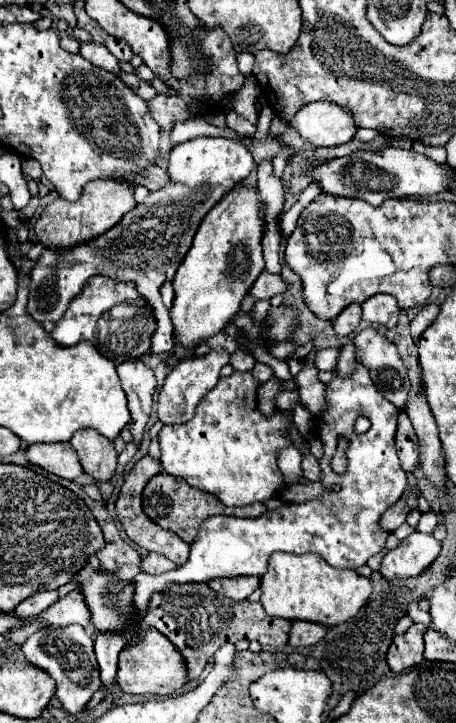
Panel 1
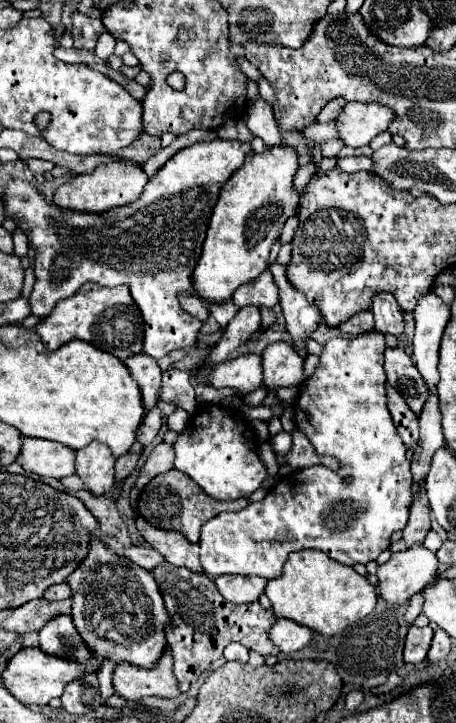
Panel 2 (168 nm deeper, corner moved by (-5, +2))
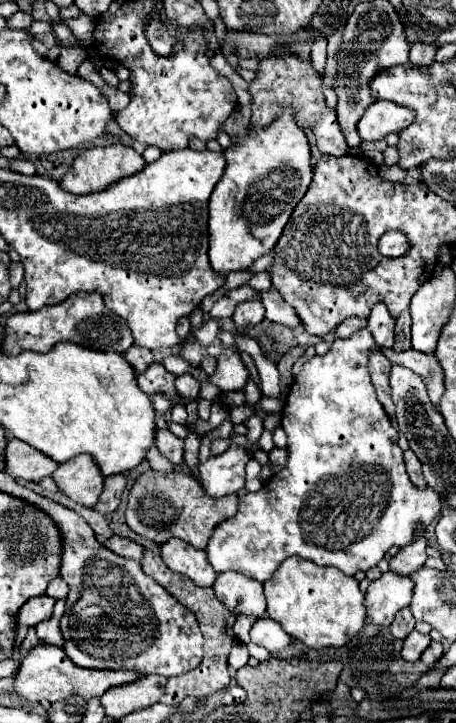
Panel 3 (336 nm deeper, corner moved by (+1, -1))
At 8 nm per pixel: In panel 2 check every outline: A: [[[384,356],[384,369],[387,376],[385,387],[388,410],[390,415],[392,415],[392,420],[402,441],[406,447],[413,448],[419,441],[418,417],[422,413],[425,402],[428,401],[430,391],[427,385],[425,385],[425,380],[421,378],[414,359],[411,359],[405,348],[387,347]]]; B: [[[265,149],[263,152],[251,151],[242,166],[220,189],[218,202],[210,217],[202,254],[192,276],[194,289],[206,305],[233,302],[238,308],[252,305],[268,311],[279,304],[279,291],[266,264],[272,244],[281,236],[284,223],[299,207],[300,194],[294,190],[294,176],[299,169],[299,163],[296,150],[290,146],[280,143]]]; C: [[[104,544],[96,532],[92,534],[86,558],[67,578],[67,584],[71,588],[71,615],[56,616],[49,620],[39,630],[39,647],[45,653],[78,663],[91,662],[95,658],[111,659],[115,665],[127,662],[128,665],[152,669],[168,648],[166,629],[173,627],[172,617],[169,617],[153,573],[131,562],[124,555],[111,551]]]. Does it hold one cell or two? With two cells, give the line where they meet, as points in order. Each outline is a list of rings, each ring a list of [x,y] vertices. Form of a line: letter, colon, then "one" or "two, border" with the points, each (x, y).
A: two, border (387, 382), (403, 399), (418, 416)
B: two, border (266, 269), (249, 281), (242, 283), (231, 294), (231, 301)
C: two, border (71, 615), (76, 632), (96, 657)

